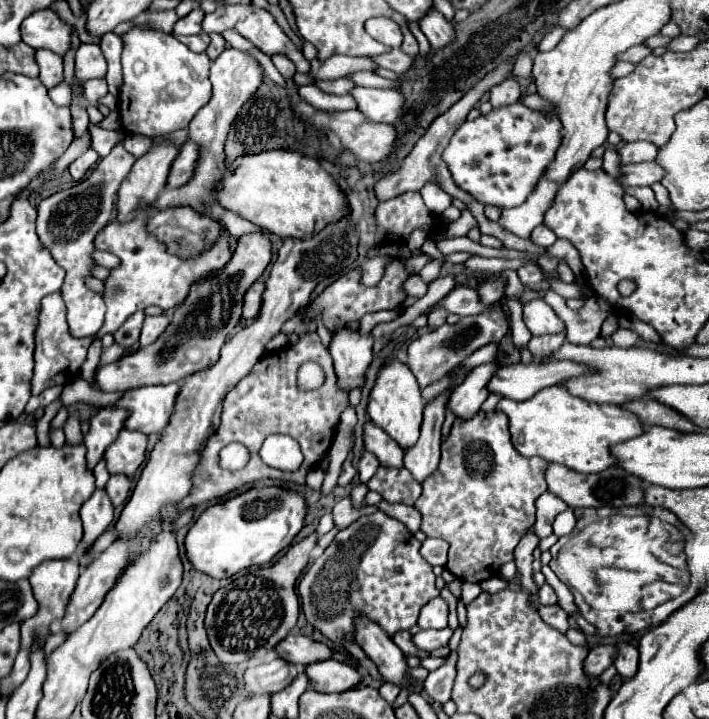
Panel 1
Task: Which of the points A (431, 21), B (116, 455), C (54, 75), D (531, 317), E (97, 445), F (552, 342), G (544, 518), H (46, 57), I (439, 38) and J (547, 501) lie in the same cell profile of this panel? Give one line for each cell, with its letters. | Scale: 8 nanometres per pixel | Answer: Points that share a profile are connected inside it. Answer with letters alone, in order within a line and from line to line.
A I
B
C H
D
E
F
G J

